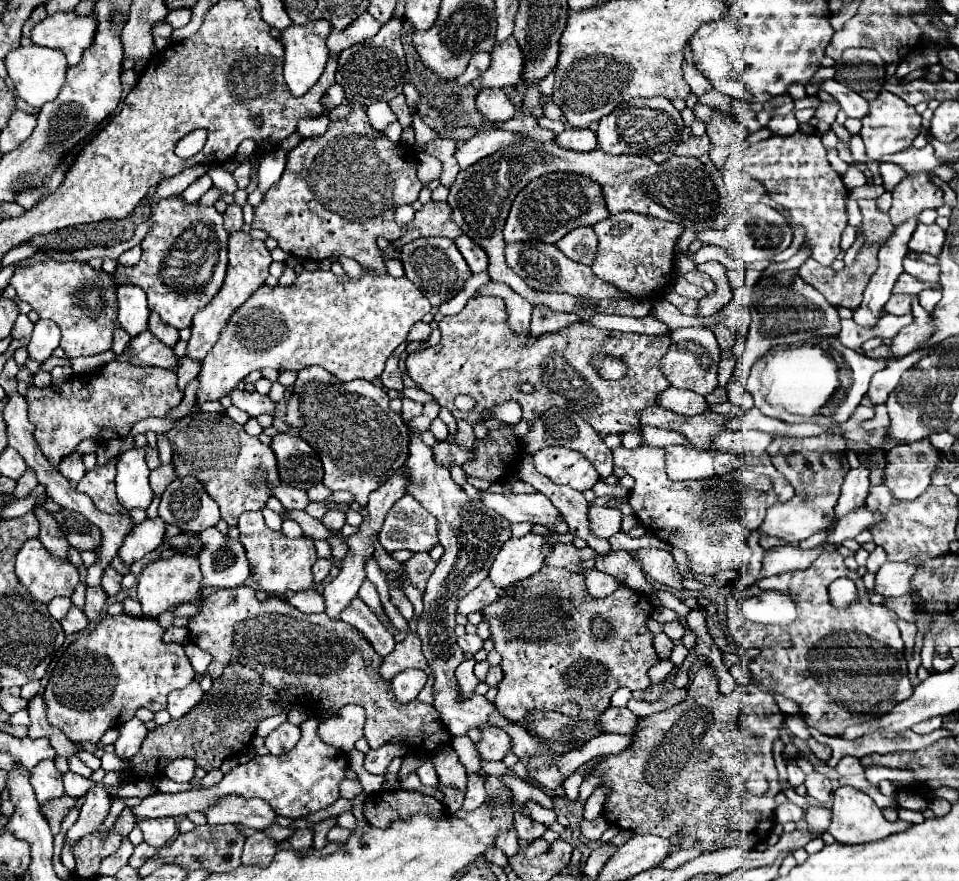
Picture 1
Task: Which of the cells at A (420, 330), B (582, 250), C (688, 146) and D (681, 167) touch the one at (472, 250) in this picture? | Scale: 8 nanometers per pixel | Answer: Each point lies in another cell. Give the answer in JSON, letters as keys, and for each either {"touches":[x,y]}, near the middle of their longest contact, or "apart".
{"A":"apart","B":"apart","C":"apart","D":{"touches":[479,246]}}

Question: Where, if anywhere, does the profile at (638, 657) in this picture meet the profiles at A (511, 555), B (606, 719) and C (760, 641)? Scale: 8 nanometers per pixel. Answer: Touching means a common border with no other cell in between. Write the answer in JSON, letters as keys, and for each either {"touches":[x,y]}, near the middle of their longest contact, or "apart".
{"A":{"touches":[525,578]},"B":{"touches":[599,718]},"C":"apart"}

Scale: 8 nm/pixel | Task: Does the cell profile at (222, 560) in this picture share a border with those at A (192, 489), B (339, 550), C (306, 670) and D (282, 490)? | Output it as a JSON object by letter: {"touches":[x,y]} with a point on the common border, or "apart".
{"A":{"touches":[207,528]},"B":"apart","C":{"touches":[230,587]},"D":"apart"}

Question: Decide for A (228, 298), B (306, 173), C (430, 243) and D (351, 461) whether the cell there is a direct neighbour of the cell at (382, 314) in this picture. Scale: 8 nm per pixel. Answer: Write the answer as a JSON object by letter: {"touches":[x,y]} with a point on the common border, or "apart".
{"A":{"touches":[231,316]},"B":{"touches":[375,273]},"C":{"touches":[419,289]},"D":{"touches":[334,376]}}

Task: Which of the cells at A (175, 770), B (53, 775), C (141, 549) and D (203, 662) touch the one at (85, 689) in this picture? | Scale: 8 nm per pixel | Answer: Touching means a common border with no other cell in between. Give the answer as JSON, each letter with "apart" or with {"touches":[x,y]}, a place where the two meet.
{"A":"apart","B":"apart","C":"apart","D":{"touches":[189,660]}}

